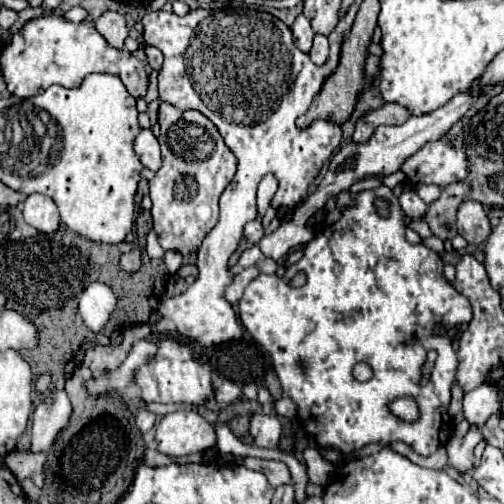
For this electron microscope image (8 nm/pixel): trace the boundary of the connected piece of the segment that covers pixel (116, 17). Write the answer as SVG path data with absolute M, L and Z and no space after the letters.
M104 12L100 18L94 20L94 28L106 38L106 42L114 48L124 48L124 38L128 36L128 26L122 14L118 12Z

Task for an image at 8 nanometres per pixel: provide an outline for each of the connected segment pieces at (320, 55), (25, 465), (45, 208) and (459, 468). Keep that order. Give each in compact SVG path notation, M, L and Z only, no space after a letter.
M324 34L314 36L314 46L310 48L310 58L316 66L322 66L328 60L328 38Z
M16 450L16 452L8 454L4 458L4 462L18 480L30 478L36 486L42 486L42 466L46 462L44 452L34 454L34 452L26 452L26 450Z
M30 194L24 202L22 214L30 226L46 234L54 234L60 226L58 206L50 196L44 196L44 194Z
M470 426L468 434L464 438L452 438L446 444L448 450L448 464L452 468L456 468L456 472L470 472L474 468L472 460L474 460L474 446L482 440L482 432L476 426Z

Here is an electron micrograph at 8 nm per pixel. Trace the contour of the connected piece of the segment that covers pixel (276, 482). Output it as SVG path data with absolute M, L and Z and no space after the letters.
M252 458L250 460L250 468L260 470L268 476L268 482L272 486L282 486L282 484L290 484L290 470L284 462L278 460L260 460L260 458Z

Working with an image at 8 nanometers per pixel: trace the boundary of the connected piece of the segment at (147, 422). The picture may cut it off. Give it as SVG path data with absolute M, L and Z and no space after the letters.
M142 410L142 412L136 416L136 424L138 424L138 428L140 428L142 432L148 432L148 430L154 426L154 422L156 422L156 414L150 412L150 410Z

